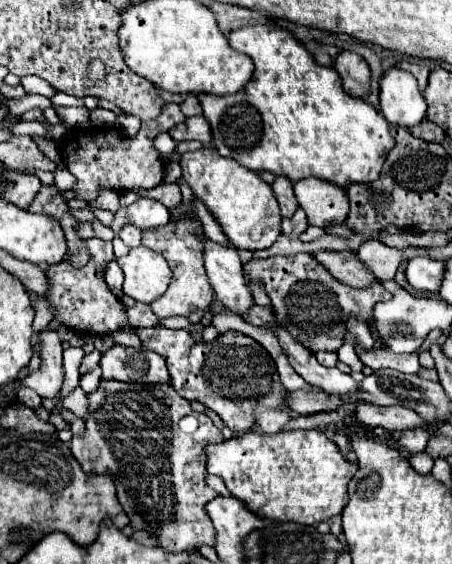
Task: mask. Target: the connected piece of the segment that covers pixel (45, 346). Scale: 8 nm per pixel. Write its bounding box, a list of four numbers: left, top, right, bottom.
[22,332,64,400]

